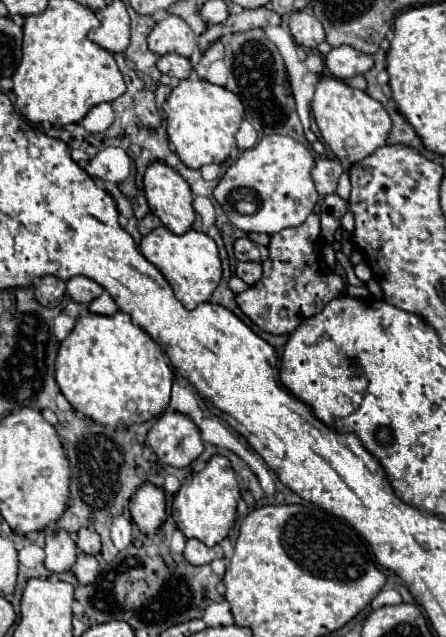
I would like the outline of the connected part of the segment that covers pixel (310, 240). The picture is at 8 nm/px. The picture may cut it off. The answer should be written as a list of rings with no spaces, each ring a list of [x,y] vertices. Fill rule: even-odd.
[[[312,212],[302,226],[284,228],[270,236],[268,258],[262,262],[262,278],[252,284],[248,290],[236,294],[238,308],[264,332],[270,334],[290,334],[300,324],[300,318],[308,314],[318,314],[332,298],[344,294],[344,280],[334,272],[324,272],[317,261],[316,248],[323,245],[320,234],[320,216]],[[280,310],[286,310],[288,316],[282,318]]]

